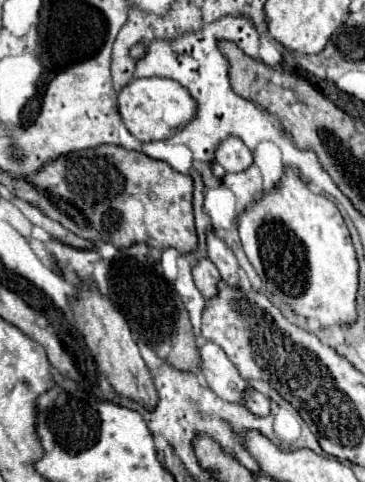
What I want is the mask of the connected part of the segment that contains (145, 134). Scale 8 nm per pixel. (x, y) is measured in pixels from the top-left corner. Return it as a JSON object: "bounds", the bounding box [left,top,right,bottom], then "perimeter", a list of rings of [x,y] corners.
{"bounds":[118,77,196,141],"perimeter":[[[162,77],[134,79],[120,91],[118,103],[124,125],[140,141],[170,139],[180,129],[184,129],[184,125],[188,125],[192,117],[196,117],[196,101],[192,99],[192,95],[180,83]]]}

